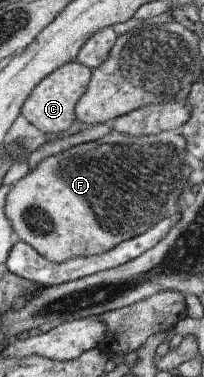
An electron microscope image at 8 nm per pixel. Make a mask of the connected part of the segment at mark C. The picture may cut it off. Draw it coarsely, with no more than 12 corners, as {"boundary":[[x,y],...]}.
{"boundary":[[77,60],[36,84],[21,113],[43,134],[68,132],[91,69]]}

